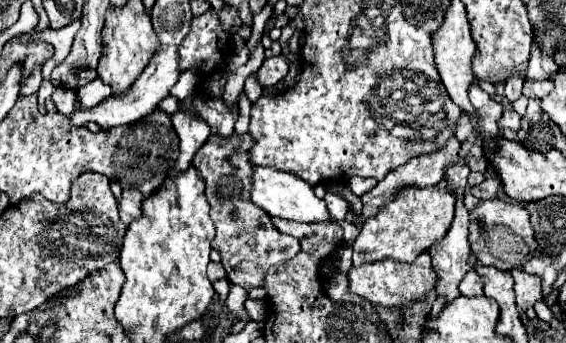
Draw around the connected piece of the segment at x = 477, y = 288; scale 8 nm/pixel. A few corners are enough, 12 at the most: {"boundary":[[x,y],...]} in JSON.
{"boundary":[[474,269],[462,279],[460,293],[466,297],[484,295],[482,279]]}

